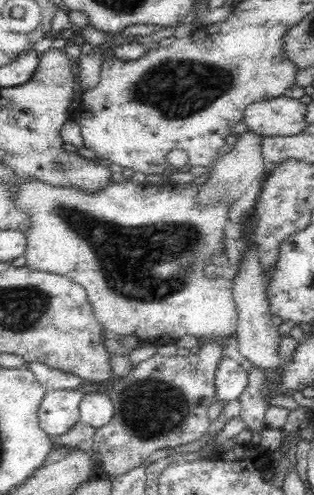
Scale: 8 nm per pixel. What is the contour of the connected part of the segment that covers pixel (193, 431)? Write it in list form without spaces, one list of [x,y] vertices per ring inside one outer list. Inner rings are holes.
[[[207,342],[187,357],[165,357],[155,354],[135,365],[129,375],[115,380],[113,389],[105,389],[114,405],[113,417],[103,427],[95,429],[93,437],[86,444],[89,451],[93,452],[95,460],[101,465],[101,469],[110,477],[117,477],[134,467],[146,464],[149,455],[157,449],[187,445],[209,433],[212,422],[207,416],[207,411],[213,402],[213,393],[215,393],[213,377],[221,355],[221,346],[217,342]]]

